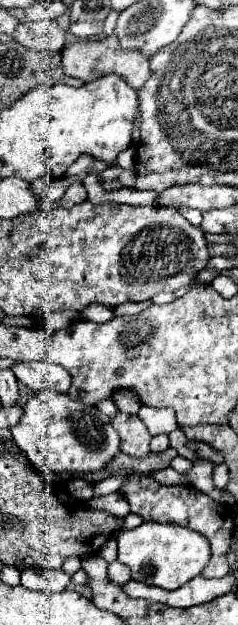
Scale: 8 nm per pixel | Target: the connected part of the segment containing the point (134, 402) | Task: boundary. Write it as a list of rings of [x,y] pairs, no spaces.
[[[118,390],[112,400],[116,402],[116,406],[120,408],[120,412],[126,412],[126,414],[138,414],[140,410],[140,398],[136,396],[136,392],[132,390]]]

